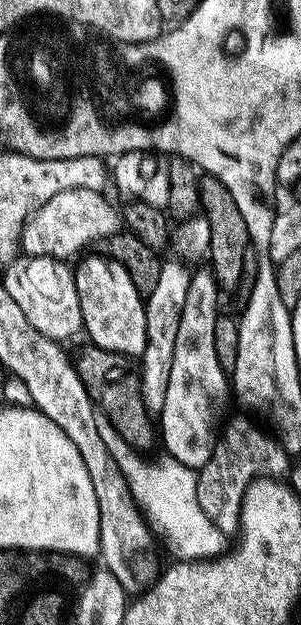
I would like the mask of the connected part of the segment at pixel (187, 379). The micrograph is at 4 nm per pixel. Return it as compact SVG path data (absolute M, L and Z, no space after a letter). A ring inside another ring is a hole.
M201 267L189 280L187 303L183 303L183 315L179 319L179 335L175 335L175 355L171 359L165 402L159 412L159 437L162 442L165 440L164 452L194 471L202 469L211 459L219 426L226 416L225 404L231 401L230 378L215 355L217 300L215 279L208 268Z

